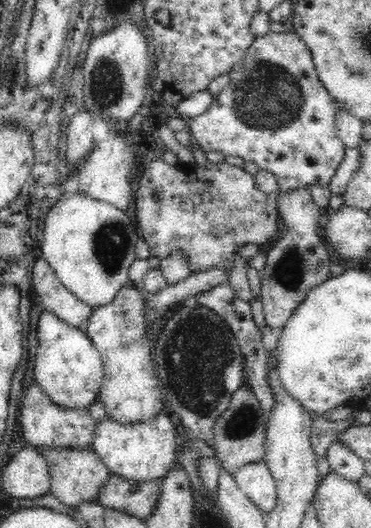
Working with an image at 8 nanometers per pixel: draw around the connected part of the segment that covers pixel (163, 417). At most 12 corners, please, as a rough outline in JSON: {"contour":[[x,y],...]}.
{"contour":[[167,408],[145,422],[96,423],[111,474],[158,482],[179,451]]}

